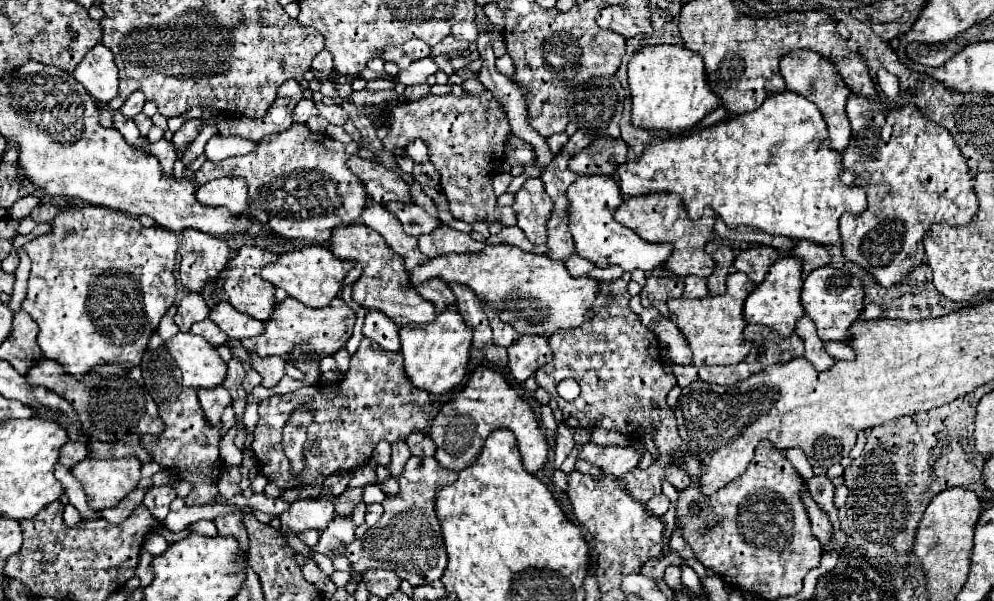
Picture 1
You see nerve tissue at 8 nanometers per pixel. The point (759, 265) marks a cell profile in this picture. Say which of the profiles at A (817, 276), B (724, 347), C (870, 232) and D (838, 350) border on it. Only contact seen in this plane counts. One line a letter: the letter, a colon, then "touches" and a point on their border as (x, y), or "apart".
A: apart
B: touches (746, 276)
C: apart
D: apart

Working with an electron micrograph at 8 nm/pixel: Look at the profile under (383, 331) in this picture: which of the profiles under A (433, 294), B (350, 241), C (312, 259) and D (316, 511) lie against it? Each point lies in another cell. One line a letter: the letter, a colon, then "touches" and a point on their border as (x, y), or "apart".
A: apart
B: touches (386, 316)
C: apart
D: apart

